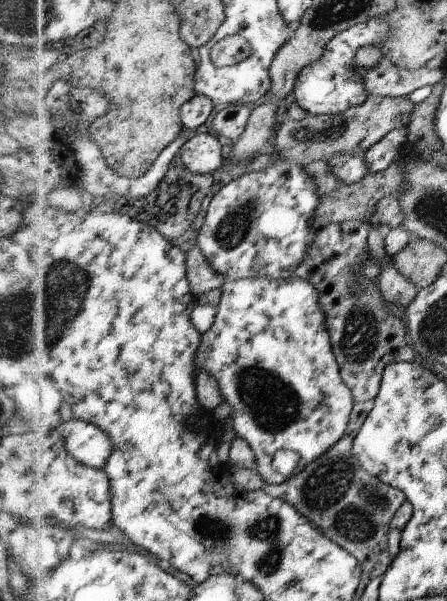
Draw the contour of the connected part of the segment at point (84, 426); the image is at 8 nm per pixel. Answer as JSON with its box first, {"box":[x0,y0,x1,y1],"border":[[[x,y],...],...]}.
{"box":[60,417,115,471],"border":[[[72,417],[60,431],[68,451],[78,461],[105,471],[115,452],[115,443],[105,429],[94,422]]]}

